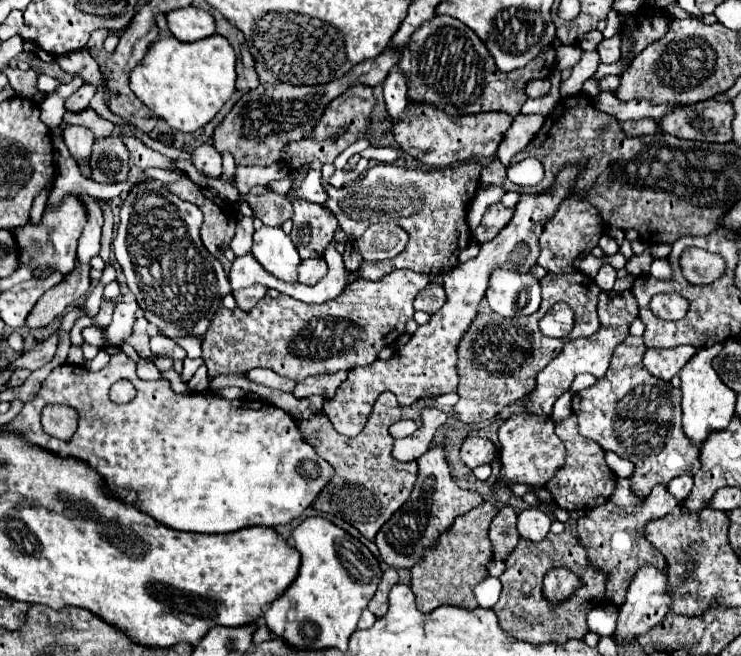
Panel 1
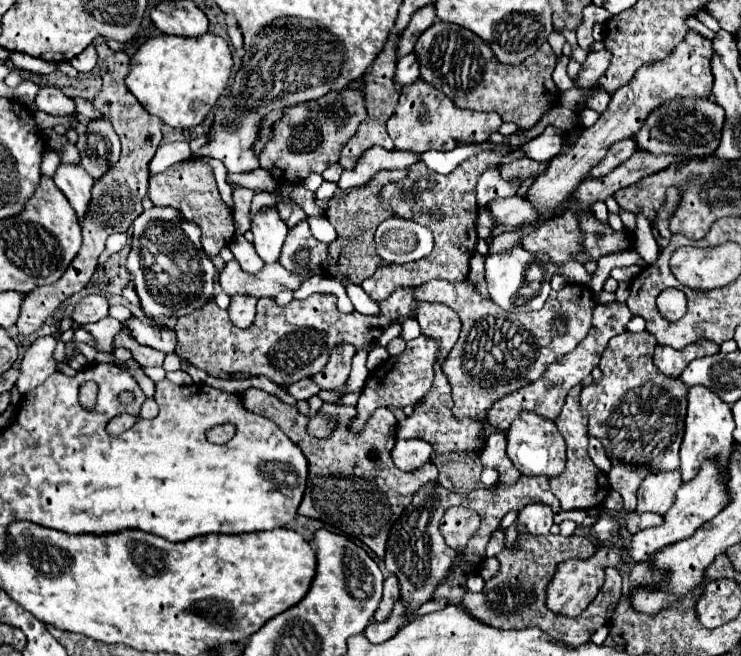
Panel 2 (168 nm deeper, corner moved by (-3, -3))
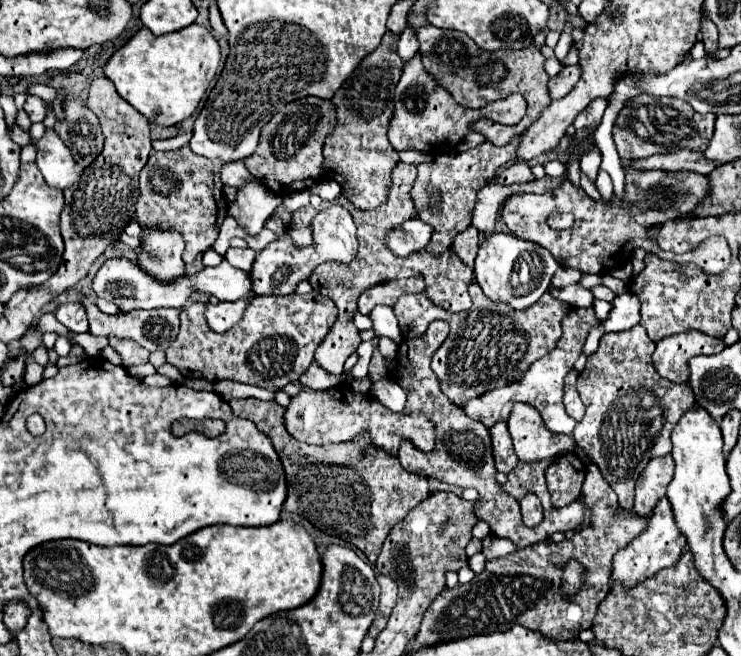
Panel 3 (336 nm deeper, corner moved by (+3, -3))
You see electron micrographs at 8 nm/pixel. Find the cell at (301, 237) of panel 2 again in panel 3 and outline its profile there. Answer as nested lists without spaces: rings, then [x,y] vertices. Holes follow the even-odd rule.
[[[286,236],[284,240],[274,240],[270,242],[262,252],[256,254],[254,266],[250,270],[250,278],[254,278],[254,296],[266,296],[266,294],[278,294],[286,296],[296,290],[298,282],[308,278],[308,272],[312,272],[322,260],[322,256],[316,252],[314,246],[304,246],[296,248],[292,240]]]

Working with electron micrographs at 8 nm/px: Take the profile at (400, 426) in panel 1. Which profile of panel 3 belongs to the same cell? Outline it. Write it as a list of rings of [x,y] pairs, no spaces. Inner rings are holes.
[[[434,320],[428,326],[424,336],[404,340],[398,348],[398,384],[406,390],[406,396],[408,396],[404,412],[420,410],[420,412],[428,414],[436,424],[436,446],[434,446],[434,450],[430,454],[424,454],[424,452],[416,450],[414,446],[402,446],[398,452],[400,464],[408,472],[420,470],[420,474],[426,478],[436,478],[440,482],[446,482],[446,484],[452,484],[458,488],[476,488],[480,494],[476,500],[476,506],[474,506],[476,518],[484,520],[496,538],[506,538],[506,540],[514,542],[518,550],[526,548],[530,544],[542,542],[542,540],[550,538],[550,534],[554,534],[554,532],[566,532],[566,530],[576,528],[584,516],[584,506],[580,502],[572,502],[570,506],[544,512],[544,520],[534,528],[524,526],[524,522],[520,518],[518,502],[514,498],[510,498],[510,494],[506,494],[500,488],[500,484],[496,482],[492,440],[490,440],[488,428],[482,422],[468,418],[460,406],[454,406],[442,394],[438,378],[430,370],[430,358],[432,358],[434,350],[446,340],[448,330],[450,330],[448,322]]]

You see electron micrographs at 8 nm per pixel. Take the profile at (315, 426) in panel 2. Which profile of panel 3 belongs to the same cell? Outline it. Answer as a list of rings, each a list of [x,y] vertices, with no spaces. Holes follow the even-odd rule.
[[[348,382],[330,390],[310,390],[304,386],[300,394],[290,398],[284,414],[284,426],[298,442],[306,444],[338,444],[368,432],[372,446],[384,450],[386,454],[398,454],[402,440],[412,442],[412,446],[422,452],[430,452],[434,448],[434,422],[426,414],[394,414],[368,392],[352,392]]]

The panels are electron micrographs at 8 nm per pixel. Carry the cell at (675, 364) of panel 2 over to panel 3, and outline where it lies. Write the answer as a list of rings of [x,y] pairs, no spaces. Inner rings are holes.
[[[688,330],[668,336],[656,344],[652,362],[658,374],[670,382],[688,382],[688,360],[698,354],[716,354],[724,350],[724,340],[702,334],[700,330]]]

